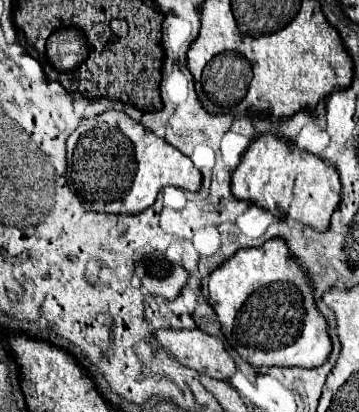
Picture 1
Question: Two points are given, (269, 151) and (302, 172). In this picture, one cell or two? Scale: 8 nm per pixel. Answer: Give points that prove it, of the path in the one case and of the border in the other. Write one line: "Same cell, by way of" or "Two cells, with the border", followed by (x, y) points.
Same cell, by way of (282, 163)

